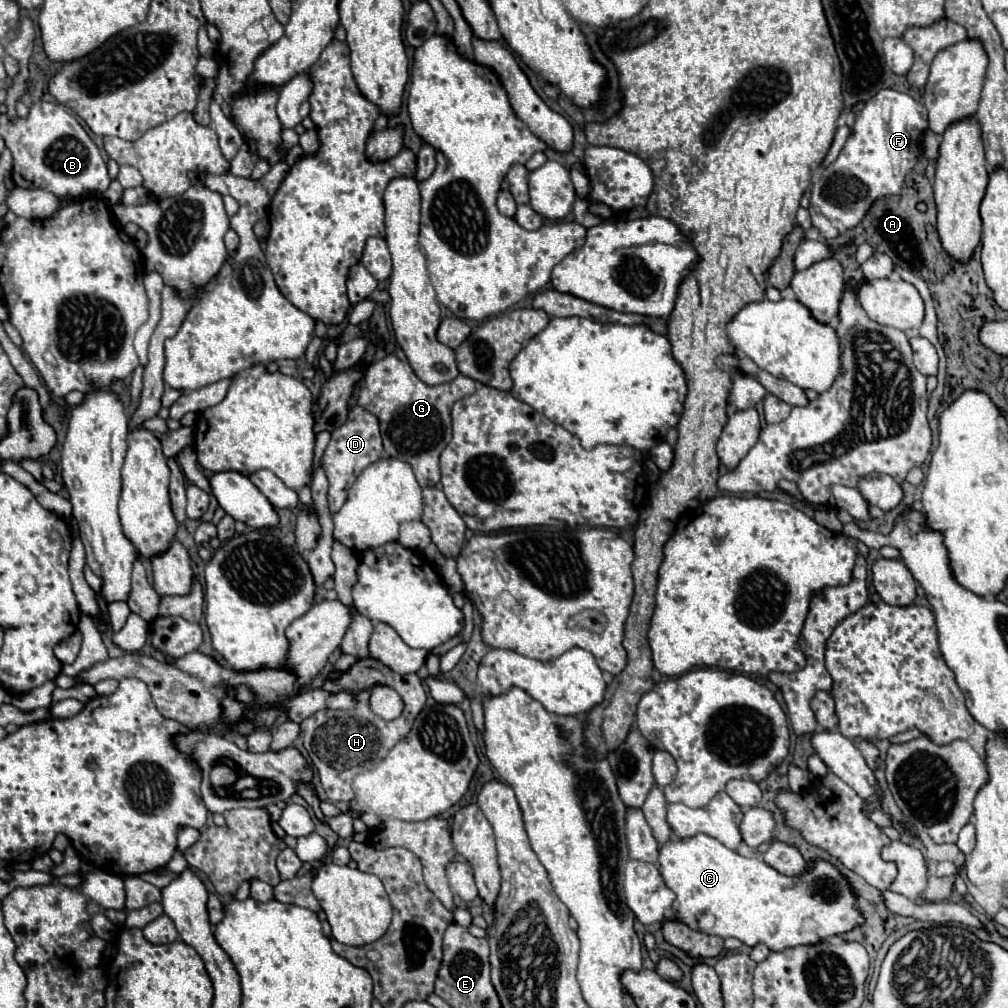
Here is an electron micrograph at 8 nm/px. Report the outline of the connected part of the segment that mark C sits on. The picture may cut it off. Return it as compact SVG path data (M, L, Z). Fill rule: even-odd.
M695 835L687 839L669 839L659 847L657 859L659 873L665 885L677 895L673 901L673 915L677 921L687 927L719 937L737 937L745 945L755 947L763 941L771 951L783 951L797 945L815 945L825 937L841 935L855 925L863 925L863 915L855 907L855 895L847 879L827 861L815 861L811 871L805 871L799 877L785 877L773 867L759 859L743 857L733 849L727 849L723 843L709 835Z

